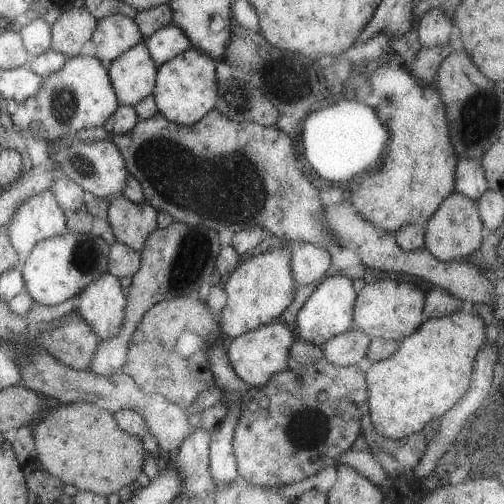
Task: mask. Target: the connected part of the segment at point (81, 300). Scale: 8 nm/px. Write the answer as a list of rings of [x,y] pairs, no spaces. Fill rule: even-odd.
[[[106,272],[91,282],[78,296],[75,306],[80,318],[100,341],[114,338],[125,319],[127,296],[118,277]]]

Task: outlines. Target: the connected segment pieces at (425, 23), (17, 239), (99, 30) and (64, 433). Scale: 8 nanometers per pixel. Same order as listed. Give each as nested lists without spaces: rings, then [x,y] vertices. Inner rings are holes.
[[[432,8],[424,14],[420,26],[418,26],[419,41],[422,47],[432,48],[436,44],[446,44],[452,34],[452,20],[444,12]]]
[[[50,189],[26,199],[7,224],[9,239],[18,253],[20,265],[41,240],[64,233],[66,219],[67,212]]]
[[[114,13],[97,21],[90,40],[90,55],[98,57],[108,68],[115,58],[142,40],[142,33],[133,18]]]
[[[84,401],[50,404],[42,420],[32,429],[35,440],[34,466],[47,470],[64,484],[72,484],[78,491],[92,491],[107,497],[112,492],[118,493],[123,486],[131,486],[142,471],[138,470],[138,466],[143,465],[146,451],[142,448],[141,439],[126,431],[122,432],[111,412],[93,404]]]

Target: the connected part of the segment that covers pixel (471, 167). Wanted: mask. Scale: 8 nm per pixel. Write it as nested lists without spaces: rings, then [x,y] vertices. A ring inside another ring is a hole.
[[[459,159],[455,182],[456,192],[475,201],[489,188],[482,163],[478,159]]]

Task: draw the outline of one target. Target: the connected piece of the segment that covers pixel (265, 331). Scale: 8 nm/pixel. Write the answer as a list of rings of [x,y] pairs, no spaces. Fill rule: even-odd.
[[[274,320],[226,341],[225,349],[238,378],[248,384],[249,388],[262,388],[275,374],[288,370],[289,352],[295,339],[294,328],[280,320]]]

